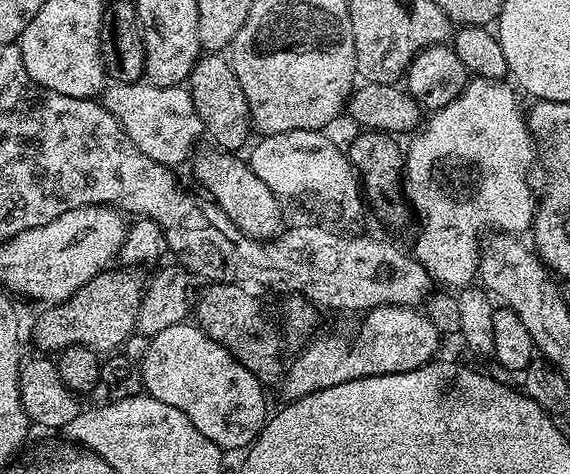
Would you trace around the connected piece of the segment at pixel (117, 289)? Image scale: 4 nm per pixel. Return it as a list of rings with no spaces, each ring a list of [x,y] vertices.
[[[123,267],[121,271],[106,269],[92,278],[82,289],[63,303],[52,304],[33,325],[33,337],[43,353],[59,353],[63,348],[83,345],[98,353],[120,348],[127,336],[136,330],[138,309],[144,295],[145,281],[136,270]]]

